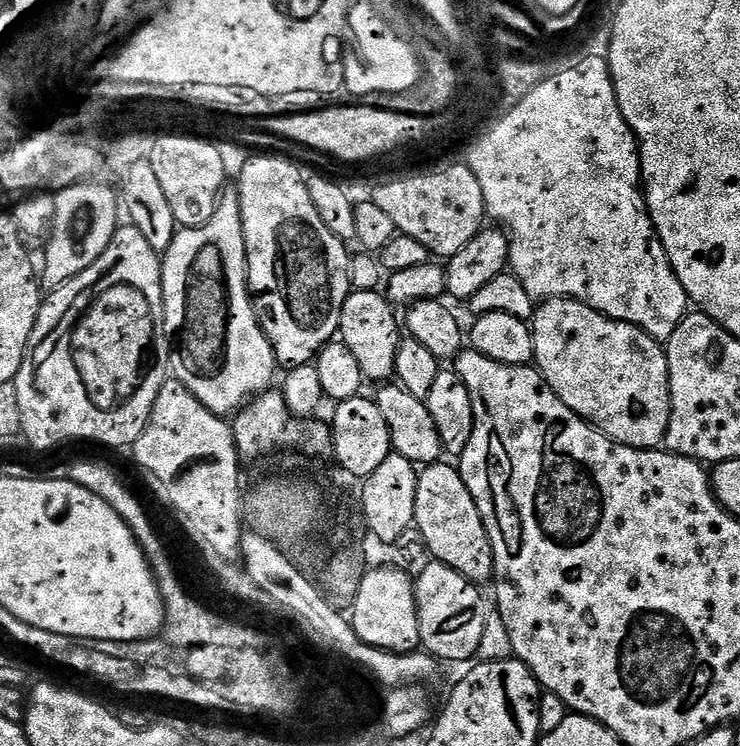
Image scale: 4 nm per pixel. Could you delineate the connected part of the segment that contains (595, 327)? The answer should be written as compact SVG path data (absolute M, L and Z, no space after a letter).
M553 296L551 300L546 300L535 305L536 317L530 320L530 331L532 333L532 360L534 367L544 381L550 386L550 390L558 397L566 407L583 420L588 421L593 428L609 436L617 444L625 444L631 448L655 449L661 443L665 429L668 428L668 411L671 409L670 396L668 394L668 357L661 341L655 340L649 332L643 332L640 328L634 327L621 320L612 320L608 316L603 316L600 312L595 312L590 306L586 306L577 300L564 300L561 296Z

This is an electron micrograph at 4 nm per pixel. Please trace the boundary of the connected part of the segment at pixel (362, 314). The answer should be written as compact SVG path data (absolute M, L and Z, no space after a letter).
M376 290L353 291L344 303L338 336L357 360L365 381L384 380L380 382L388 382L393 379L395 356L402 339L402 332L396 329L396 316L392 311L394 310L389 301Z

